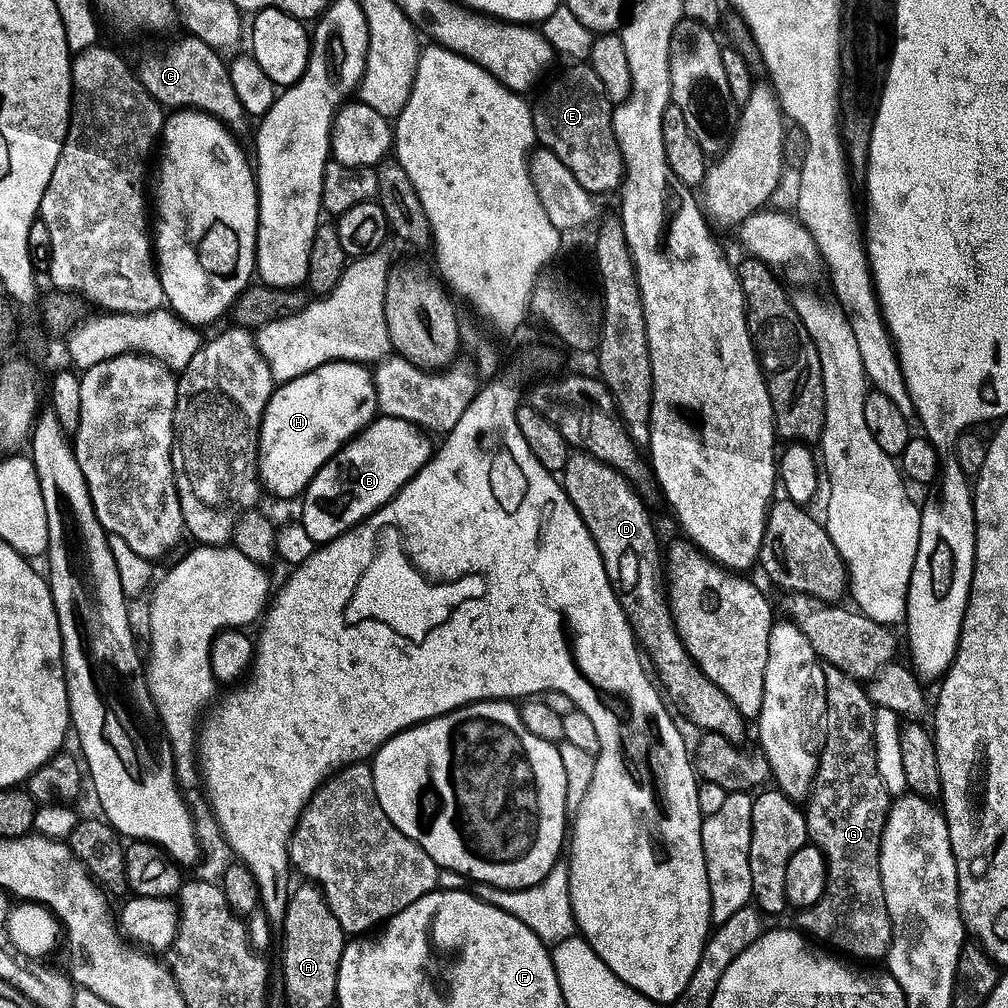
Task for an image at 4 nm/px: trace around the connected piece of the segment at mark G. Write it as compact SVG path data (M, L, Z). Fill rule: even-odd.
M831 666L825 667L824 673L826 674L826 698L828 699L826 705L826 713L828 712L828 733L824 736L824 749L819 749L818 752L816 780L812 784L812 795L806 801L806 815L808 818L809 841L822 850L822 854L828 863L828 885L826 886L826 894L822 894L822 902L818 902L813 908L805 908L799 913L800 925L798 925L798 928L803 935L811 938L813 941L819 942L821 945L823 945L822 943L829 944L830 947L837 948L837 950L832 949L837 953L845 952L845 954L840 953L845 957L853 956L856 960L883 961L887 957L892 945L892 923L890 922L890 910L886 906L886 890L882 886L880 859L882 858L882 840L884 838L884 831L886 830L886 822L888 821L888 811L892 809L894 800L883 784L882 775L879 774L878 770L878 754L875 748L875 718L878 708L872 703L869 689L861 681Z

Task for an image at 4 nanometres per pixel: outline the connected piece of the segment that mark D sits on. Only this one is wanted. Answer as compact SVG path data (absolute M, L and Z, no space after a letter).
M573 451L564 467L562 483L564 493L578 510L582 522L586 522L586 530L590 530L602 554L610 586L616 591L618 602L647 659L656 666L655 675L658 680L660 675L659 683L666 692L668 689L669 699L672 698L698 727L704 728L700 730L718 734L732 744L743 745L748 736L749 721L692 661L692 655L680 640L672 621L662 581L662 550L656 542L652 516L643 498L632 489L635 488L633 481L606 466L606 462L598 462L598 458L587 456L585 452Z

